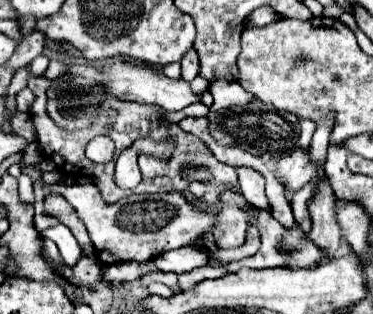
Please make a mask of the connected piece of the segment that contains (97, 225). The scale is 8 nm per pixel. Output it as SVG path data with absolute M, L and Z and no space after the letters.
M21 164L21 170L33 180L35 186L35 202L33 204L35 228L43 232L45 228L55 226L55 218L49 216L43 208L43 200L47 194L59 194L63 196L77 212L77 216L83 220L85 228L89 230L91 242L95 244L97 256L101 264L117 264L117 262L147 262L149 258L155 258L167 250L175 250L181 246L189 246L195 240L203 238L215 224L215 214L201 212L193 208L183 194L169 192L169 194L131 194L115 204L107 204L95 184L75 184L75 186L63 186L63 184L45 184L41 172L35 166Z

